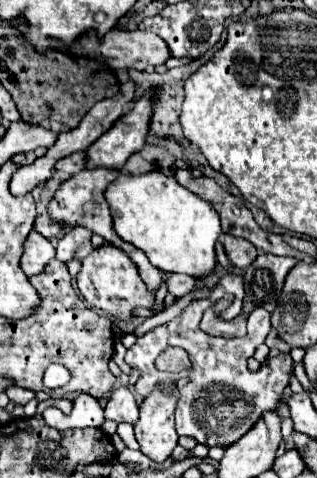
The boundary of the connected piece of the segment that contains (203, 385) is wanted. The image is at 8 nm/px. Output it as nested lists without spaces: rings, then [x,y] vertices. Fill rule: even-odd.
[[[226,274],[220,278],[216,288],[210,292],[208,298],[196,298],[182,310],[180,316],[174,320],[150,330],[142,338],[136,340],[132,348],[126,352],[126,364],[142,370],[140,380],[134,384],[134,390],[138,396],[146,398],[162,380],[156,378],[154,370],[154,358],[158,358],[160,352],[164,352],[168,346],[180,346],[188,352],[192,362],[192,372],[186,374],[188,384],[180,388],[180,398],[176,406],[176,432],[178,436],[190,436],[198,444],[206,444],[208,448],[214,446],[230,446],[236,440],[240,440],[264,412],[276,412],[284,398],[284,388],[290,380],[290,368],[292,358],[288,354],[280,354],[270,358],[258,372],[250,372],[246,366],[246,360],[254,354],[256,346],[260,346],[268,332],[270,332],[270,312],[264,308],[254,308],[248,314],[248,334],[242,338],[214,338],[200,330],[200,318],[206,308],[210,308],[218,298],[224,294],[234,294],[234,302],[228,308],[228,318],[236,318],[242,312],[242,300],[244,300],[244,280],[238,274]],[[222,388],[226,392],[238,392],[246,394],[246,402],[222,402]]]

